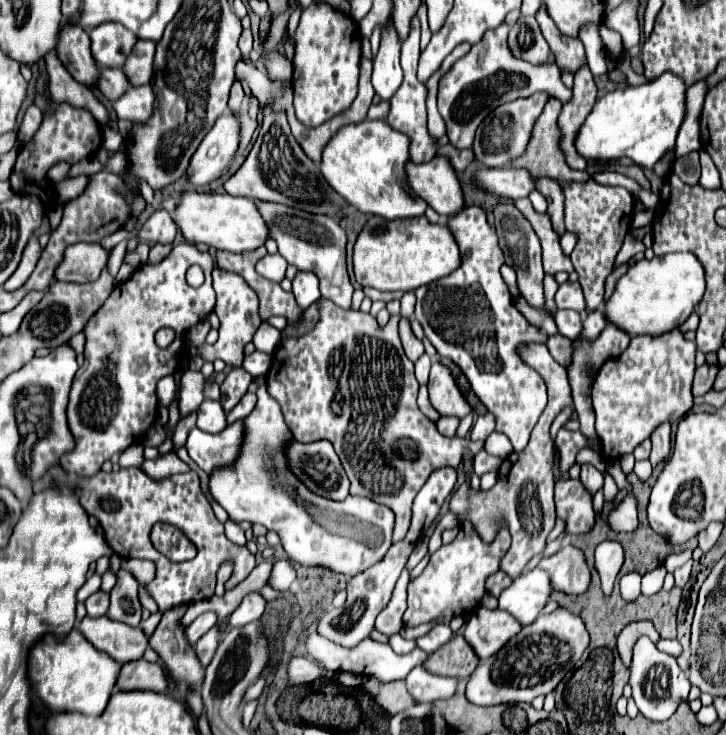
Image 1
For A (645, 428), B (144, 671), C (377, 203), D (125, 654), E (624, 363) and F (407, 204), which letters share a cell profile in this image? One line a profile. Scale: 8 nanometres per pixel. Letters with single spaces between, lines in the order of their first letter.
A E
B
C F
D

